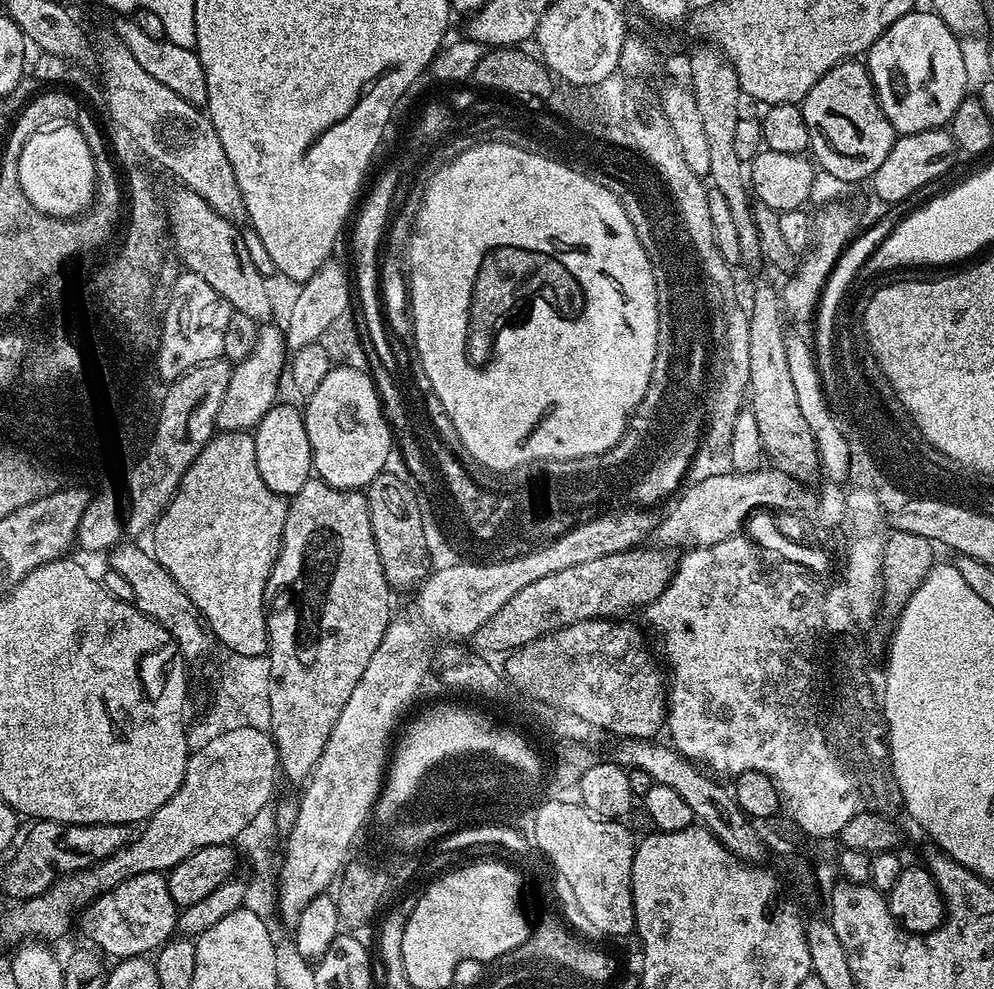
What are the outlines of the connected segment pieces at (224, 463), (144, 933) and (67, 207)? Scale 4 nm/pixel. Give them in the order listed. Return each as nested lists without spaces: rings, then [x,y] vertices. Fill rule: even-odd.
[[[217,431],[207,446],[186,470],[168,509],[157,518],[151,529],[150,551],[160,565],[182,586],[194,602],[211,635],[225,644],[229,653],[240,656],[263,656],[268,650],[268,617],[264,591],[274,562],[280,557],[289,501],[278,495],[258,474],[256,437],[251,431]]]
[[[159,872],[138,874],[117,888],[96,897],[78,916],[78,928],[105,957],[143,957],[155,953],[173,939],[178,928],[178,905],[170,898],[168,881]]]
[[[75,123],[45,127],[30,137],[18,158],[18,178],[30,202],[47,216],[76,218],[91,209],[97,195],[90,146]]]

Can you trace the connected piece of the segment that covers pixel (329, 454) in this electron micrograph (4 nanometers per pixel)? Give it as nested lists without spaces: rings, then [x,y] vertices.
[[[333,366],[318,390],[314,390],[314,394],[307,397],[305,404],[308,405],[303,405],[302,411],[315,475],[335,488],[367,489],[368,483],[379,472],[385,471],[387,456],[394,450],[392,427],[384,416],[379,394],[369,373],[363,367]]]

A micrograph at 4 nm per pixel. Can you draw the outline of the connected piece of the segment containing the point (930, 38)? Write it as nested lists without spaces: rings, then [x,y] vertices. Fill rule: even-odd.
[[[931,10],[907,12],[882,33],[866,53],[866,67],[872,78],[876,98],[886,118],[893,124],[897,134],[909,136],[931,128],[944,128],[951,121],[958,106],[966,99],[968,88],[968,64],[960,49],[957,33],[946,26],[941,16]]]

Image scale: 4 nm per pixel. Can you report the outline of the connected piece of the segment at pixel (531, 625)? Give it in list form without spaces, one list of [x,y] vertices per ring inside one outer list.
[[[633,546],[626,551],[576,563],[530,582],[504,602],[470,638],[478,654],[509,653],[516,648],[584,619],[613,617],[630,606],[645,607],[656,600],[672,579],[674,560],[665,549]]]

